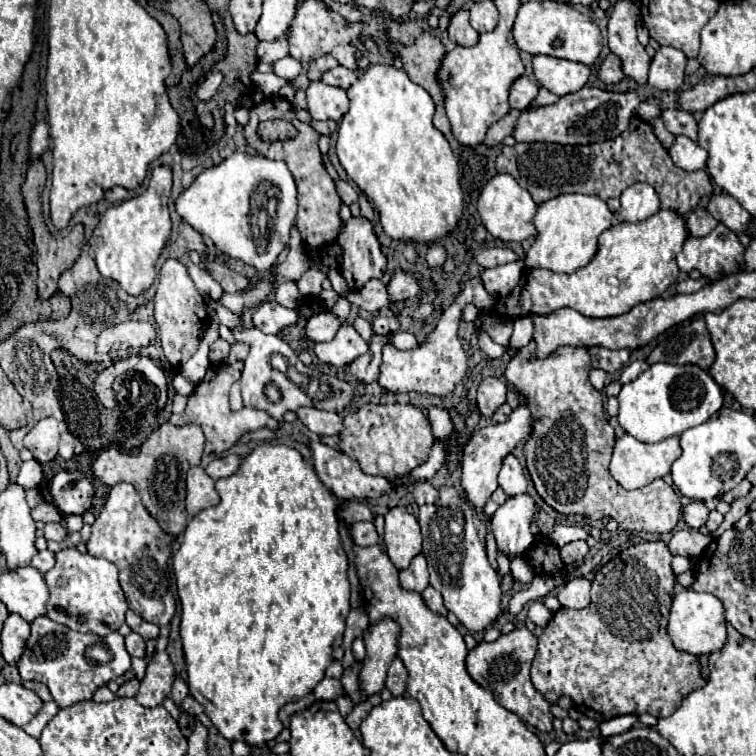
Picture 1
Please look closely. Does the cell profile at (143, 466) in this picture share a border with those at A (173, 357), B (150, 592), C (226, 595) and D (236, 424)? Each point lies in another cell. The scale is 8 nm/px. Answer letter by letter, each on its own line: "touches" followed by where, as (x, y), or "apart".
A: apart
B: touches (145, 507)
C: touches (184, 529)
D: touches (196, 426)

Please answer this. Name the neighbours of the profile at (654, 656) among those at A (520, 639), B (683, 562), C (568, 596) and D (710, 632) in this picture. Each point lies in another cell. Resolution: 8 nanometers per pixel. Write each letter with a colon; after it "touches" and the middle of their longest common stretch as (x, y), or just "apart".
A: touches (530, 676)
B: touches (671, 566)
C: touches (586, 605)
D: touches (669, 634)

